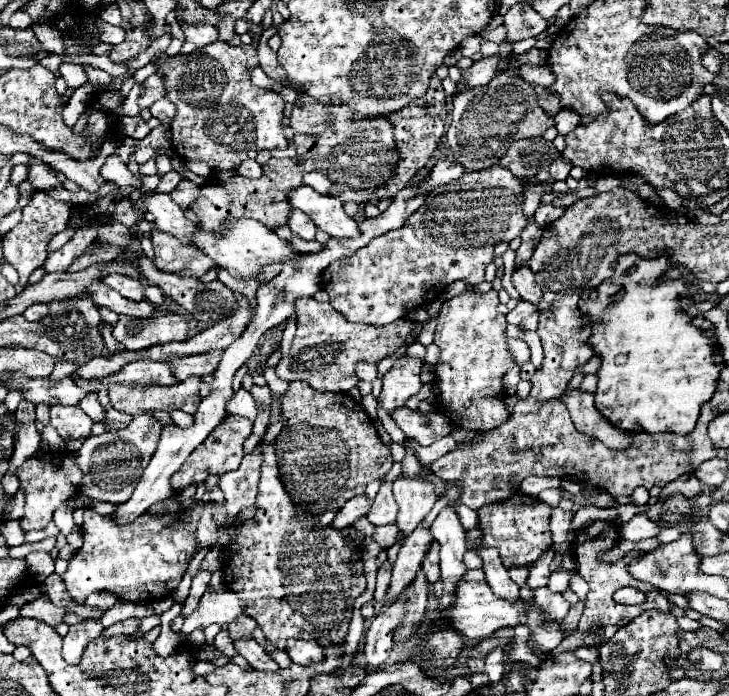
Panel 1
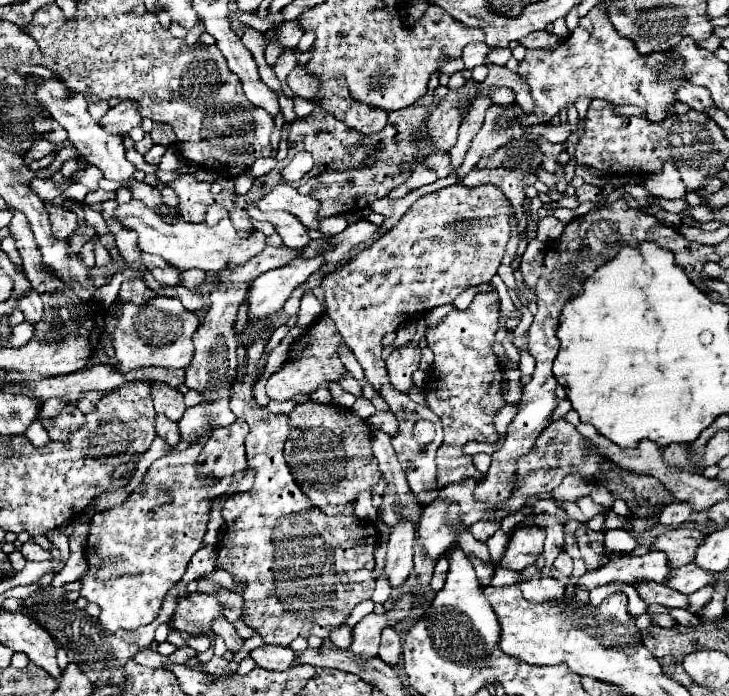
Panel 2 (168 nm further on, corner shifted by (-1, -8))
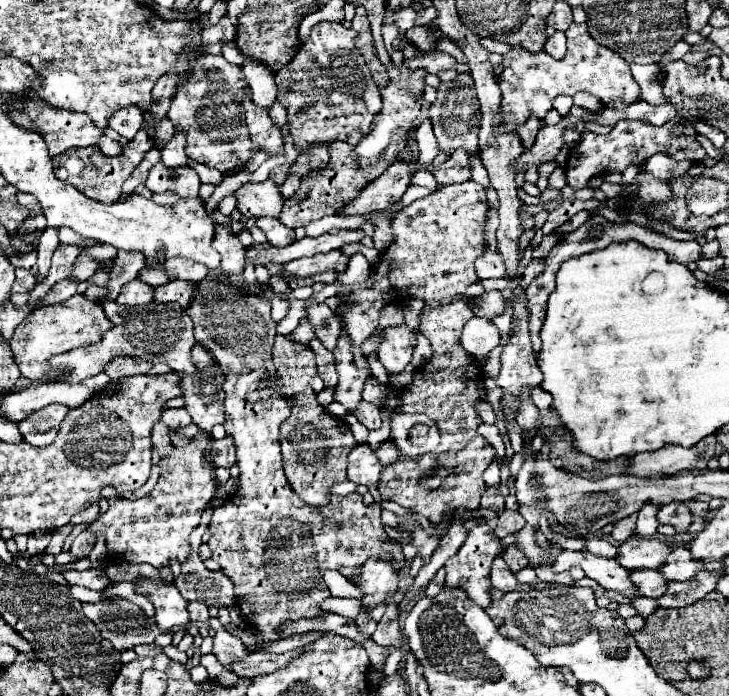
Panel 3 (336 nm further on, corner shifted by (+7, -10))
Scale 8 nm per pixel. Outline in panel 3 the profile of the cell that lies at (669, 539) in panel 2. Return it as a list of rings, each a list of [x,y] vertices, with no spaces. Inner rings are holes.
[[[632,536],[618,548],[616,560],[620,562],[622,568],[626,568],[630,572],[642,570],[642,568],[660,570],[662,562],[668,554],[670,554],[670,548],[662,540]]]

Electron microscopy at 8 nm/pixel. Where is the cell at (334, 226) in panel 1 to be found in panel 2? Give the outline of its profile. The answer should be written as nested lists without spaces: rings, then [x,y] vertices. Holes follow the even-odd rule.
[[[284,184],[284,186],[276,186],[270,194],[266,194],[258,208],[262,212],[270,212],[270,210],[284,210],[294,214],[306,228],[320,228],[320,202],[314,200],[312,196],[302,196],[296,188]]]

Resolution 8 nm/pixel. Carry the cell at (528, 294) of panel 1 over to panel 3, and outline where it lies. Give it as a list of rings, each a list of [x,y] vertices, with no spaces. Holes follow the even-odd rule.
[[[486,250],[482,258],[476,260],[476,272],[480,278],[502,278],[506,268],[504,268],[504,258],[500,252]]]

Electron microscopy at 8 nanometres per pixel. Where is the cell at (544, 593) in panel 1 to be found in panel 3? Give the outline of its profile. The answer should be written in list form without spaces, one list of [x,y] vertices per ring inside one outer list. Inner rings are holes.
[[[498,556],[494,562],[492,562],[492,570],[490,570],[490,580],[492,580],[492,586],[496,586],[498,590],[502,592],[508,592],[508,590],[514,590],[518,580],[516,576],[510,572],[508,564],[504,562],[502,556]]]

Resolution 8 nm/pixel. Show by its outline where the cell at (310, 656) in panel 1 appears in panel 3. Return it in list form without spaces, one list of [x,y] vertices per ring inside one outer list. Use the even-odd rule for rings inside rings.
[[[211,618],[210,627],[216,630],[212,654],[220,660],[220,664],[226,666],[230,662],[238,662],[238,660],[244,660],[248,656],[248,652],[244,650],[242,640],[228,634],[218,618]]]

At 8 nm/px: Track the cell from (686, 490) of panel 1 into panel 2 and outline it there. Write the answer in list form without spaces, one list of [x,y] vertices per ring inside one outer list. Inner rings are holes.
[[[674,502],[662,510],[660,522],[668,524],[668,526],[678,526],[678,524],[686,522],[690,518],[690,514],[692,514],[690,502]]]

